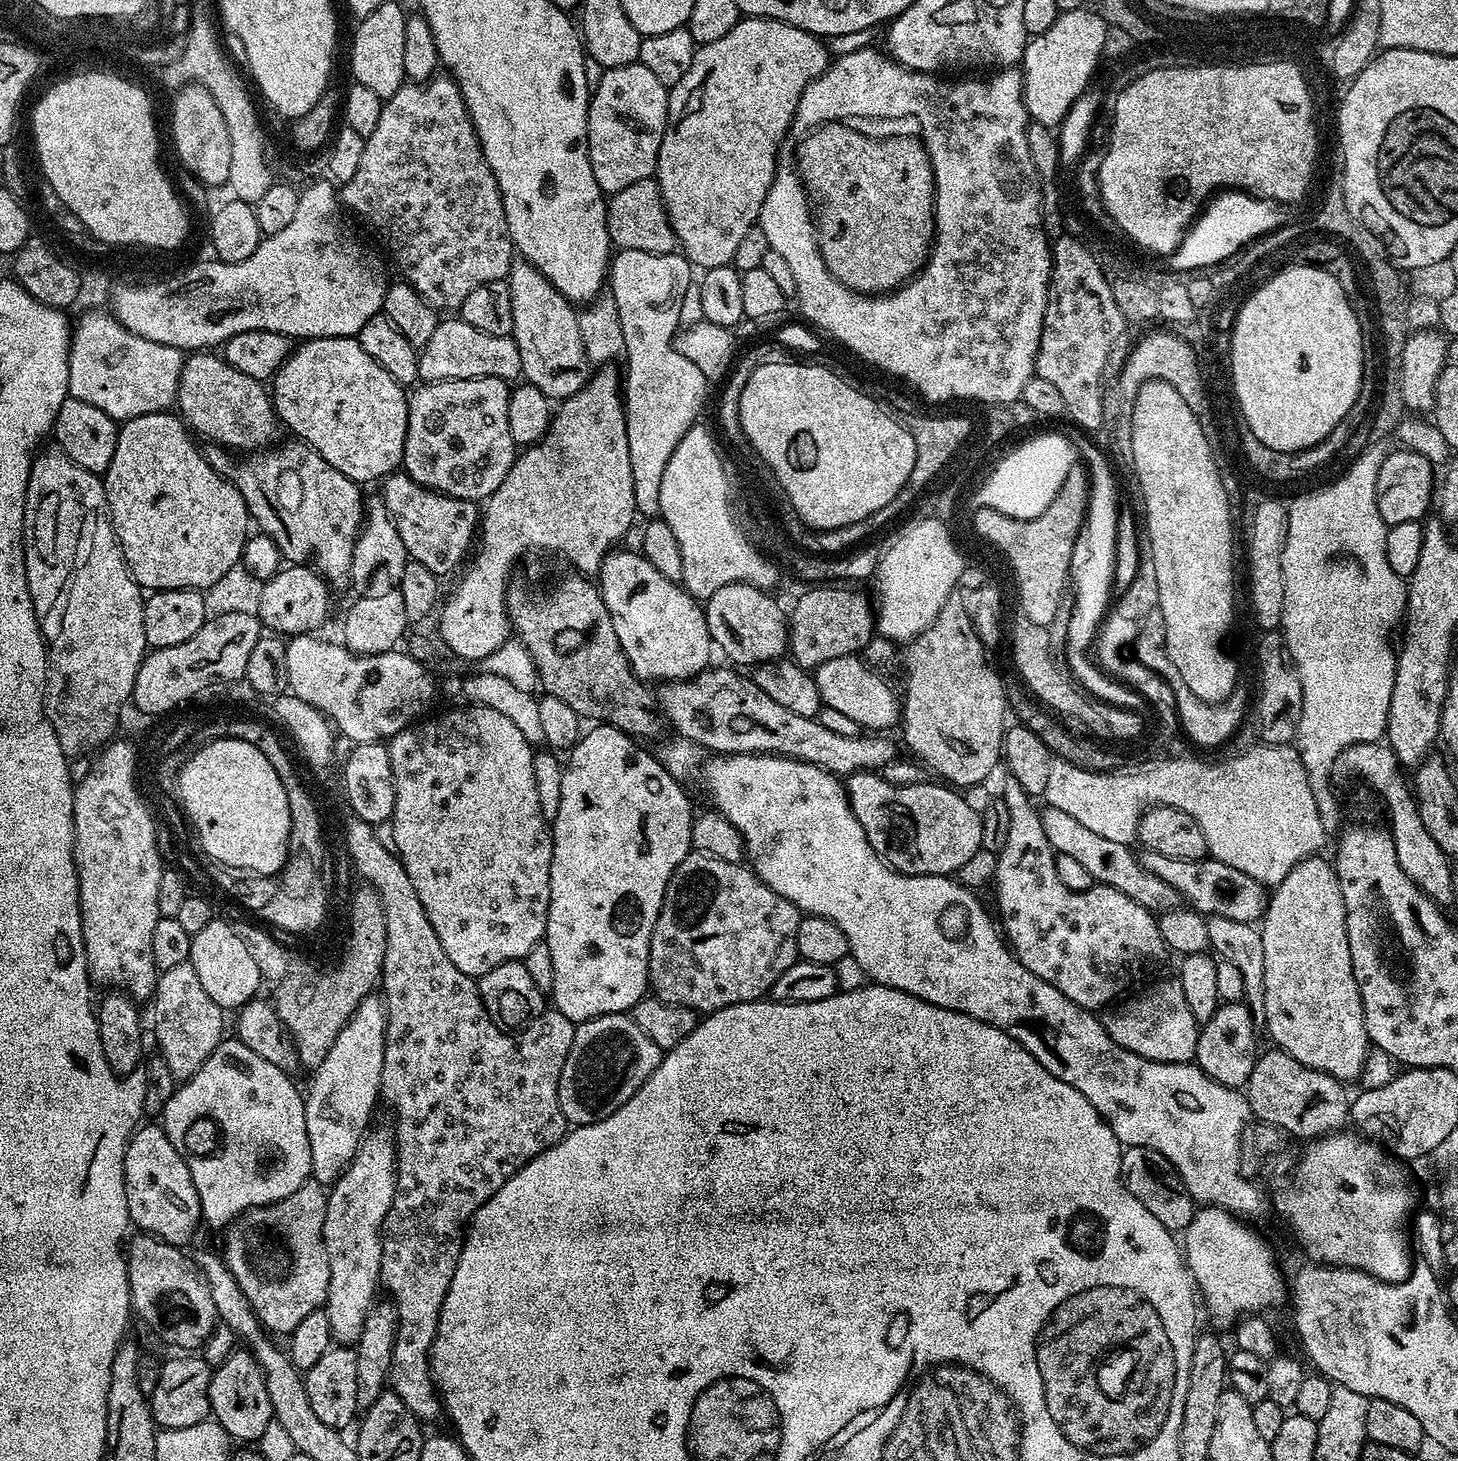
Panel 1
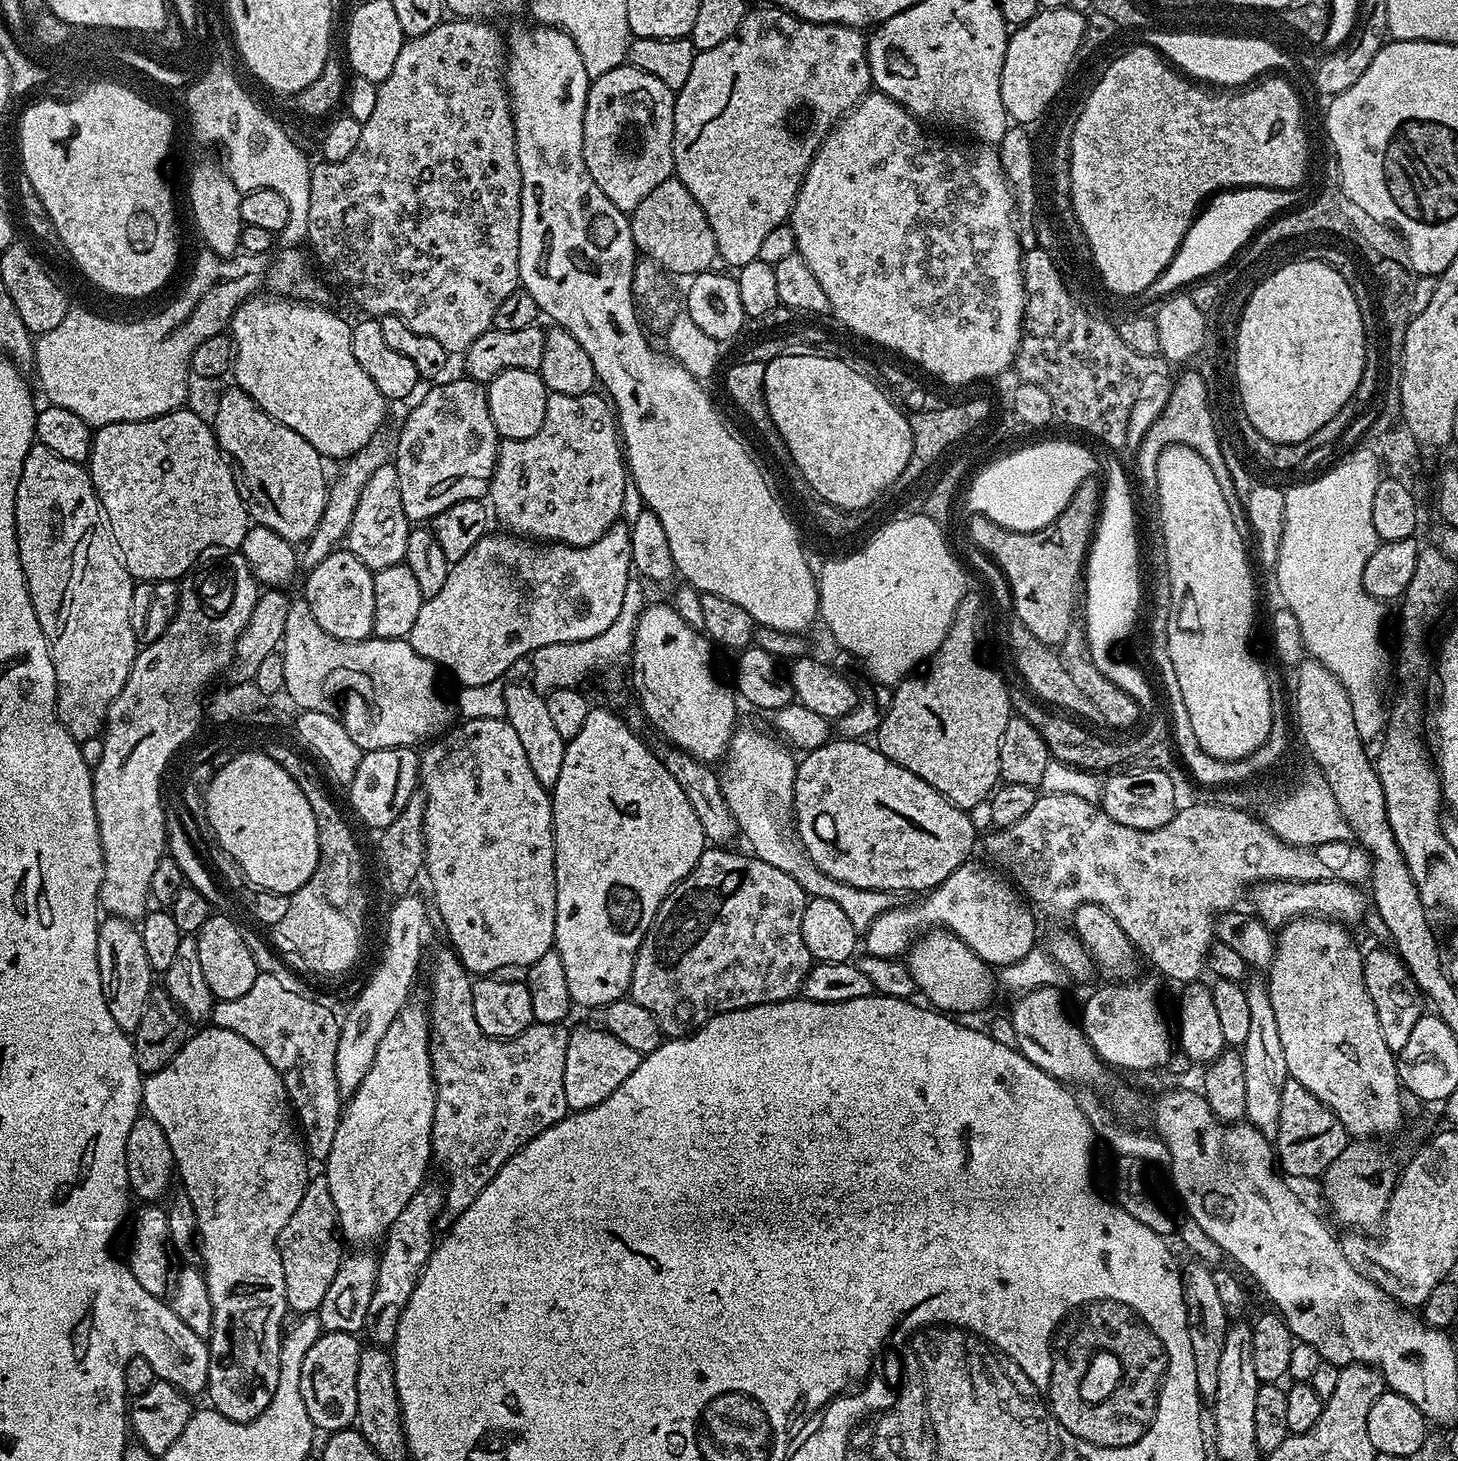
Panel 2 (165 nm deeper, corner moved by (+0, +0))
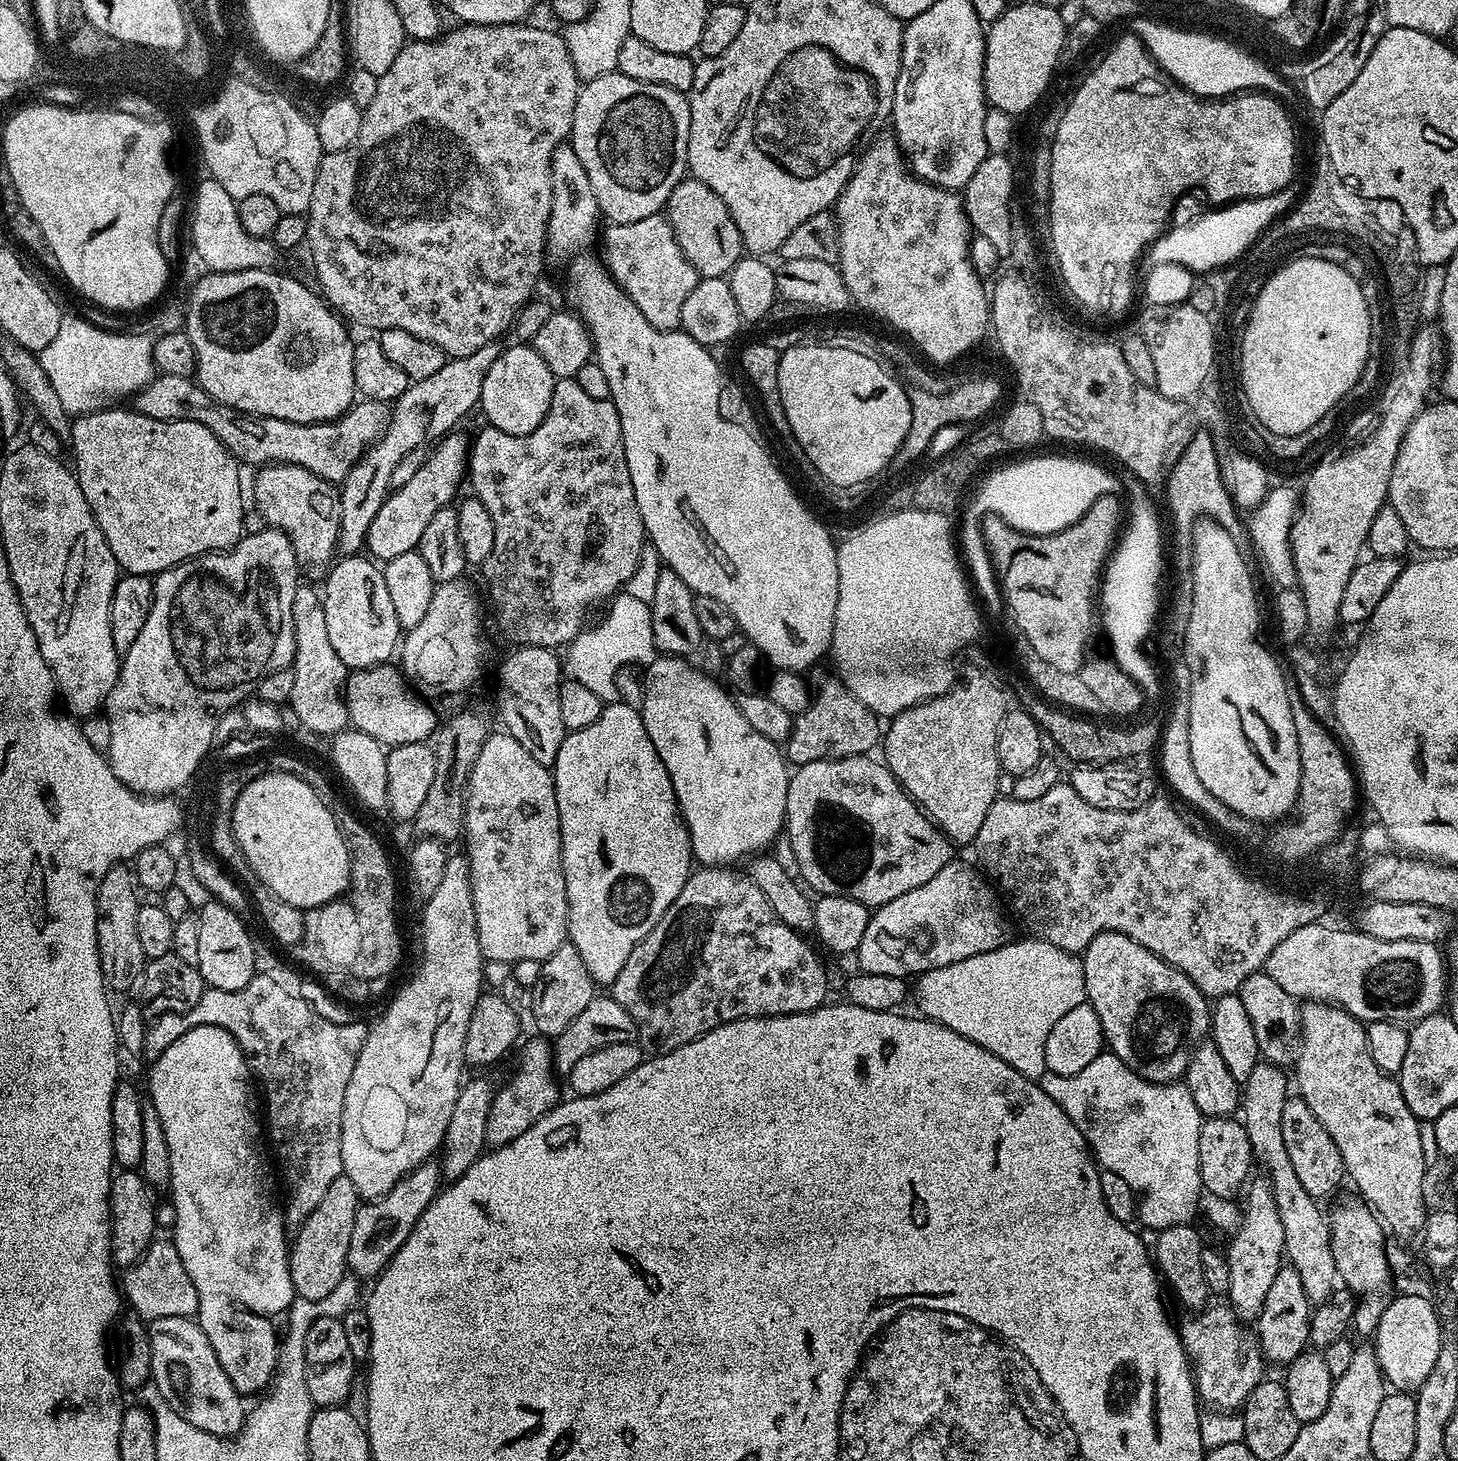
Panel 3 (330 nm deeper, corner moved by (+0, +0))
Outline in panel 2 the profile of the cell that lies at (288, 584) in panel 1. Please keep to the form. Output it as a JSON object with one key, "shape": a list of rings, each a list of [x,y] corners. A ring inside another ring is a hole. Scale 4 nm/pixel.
{"shape":[[[347,550],[332,552],[318,566],[307,571],[308,577],[304,580],[302,599],[310,606],[310,612],[321,629],[334,638],[342,640],[365,640],[373,635],[374,626],[374,578],[372,569],[366,567],[356,555]]]}

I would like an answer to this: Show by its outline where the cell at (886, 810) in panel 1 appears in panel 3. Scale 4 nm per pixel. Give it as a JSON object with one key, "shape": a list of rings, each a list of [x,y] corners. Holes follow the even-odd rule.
{"shape":[[[867,754],[806,762],[797,767],[788,777],[784,823],[786,837],[798,862],[799,879],[813,893],[854,898],[854,902],[862,902],[869,909],[876,910],[886,902],[894,902],[894,898],[930,882],[942,866],[953,863],[954,845],[904,791],[888,765],[872,758]]]}

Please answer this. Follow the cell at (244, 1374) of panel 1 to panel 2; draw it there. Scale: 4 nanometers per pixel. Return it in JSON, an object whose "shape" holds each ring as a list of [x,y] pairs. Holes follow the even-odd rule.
{"shape":[[[204,1026],[201,1032],[196,1032],[187,1037],[184,1045],[174,1054],[174,1058],[166,1067],[157,1072],[147,1073],[143,1077],[144,1095],[142,1097],[142,1108],[147,1116],[166,1134],[166,1142],[170,1142],[172,1151],[172,1163],[178,1173],[178,1180],[184,1183],[183,1195],[187,1196],[189,1202],[194,1206],[196,1215],[196,1234],[204,1281],[210,1290],[210,1306],[214,1310],[214,1322],[212,1323],[212,1334],[207,1337],[208,1345],[208,1387],[206,1396],[209,1396],[211,1407],[220,1412],[226,1418],[230,1418],[239,1424],[245,1424],[251,1420],[257,1420],[270,1406],[274,1390],[278,1386],[278,1374],[280,1373],[280,1341],[284,1324],[284,1312],[289,1311],[288,1300],[286,1299],[285,1274],[282,1270],[282,1258],[280,1257],[280,1246],[278,1238],[290,1222],[294,1210],[298,1210],[298,1202],[302,1202],[302,1194],[306,1190],[310,1179],[308,1164],[310,1157],[304,1147],[301,1133],[294,1119],[292,1106],[288,1102],[288,1095],[282,1086],[282,1078],[278,1078],[278,1070],[266,1062],[262,1050],[258,1046],[250,1046],[242,1034],[234,1034],[234,1030],[222,1030],[215,1026]]]}

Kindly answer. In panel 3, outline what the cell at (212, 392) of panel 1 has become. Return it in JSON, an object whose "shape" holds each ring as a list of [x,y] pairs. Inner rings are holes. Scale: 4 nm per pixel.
{"shape":[[[269,464],[261,467],[256,481],[250,488],[250,496],[256,499],[255,511],[269,528],[276,528],[285,532],[290,546],[294,550],[296,566],[300,569],[301,577],[308,582],[320,582],[328,575],[328,569],[334,563],[334,553],[340,542],[340,494],[328,480],[318,478],[310,470],[293,464]]]}

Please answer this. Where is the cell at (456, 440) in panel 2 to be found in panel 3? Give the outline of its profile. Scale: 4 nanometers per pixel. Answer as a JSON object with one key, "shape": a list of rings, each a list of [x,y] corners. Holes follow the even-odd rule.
{"shape":[[[453,430],[435,441],[433,448],[436,449],[425,455],[418,474],[414,474],[410,482],[388,495],[382,510],[374,514],[374,522],[370,522],[366,548],[377,561],[387,562],[390,558],[398,558],[398,554],[417,551],[430,518],[434,518],[440,508],[449,507],[457,499],[456,491],[459,490],[460,483],[465,483],[470,451],[469,437],[464,437],[460,430]]]}

